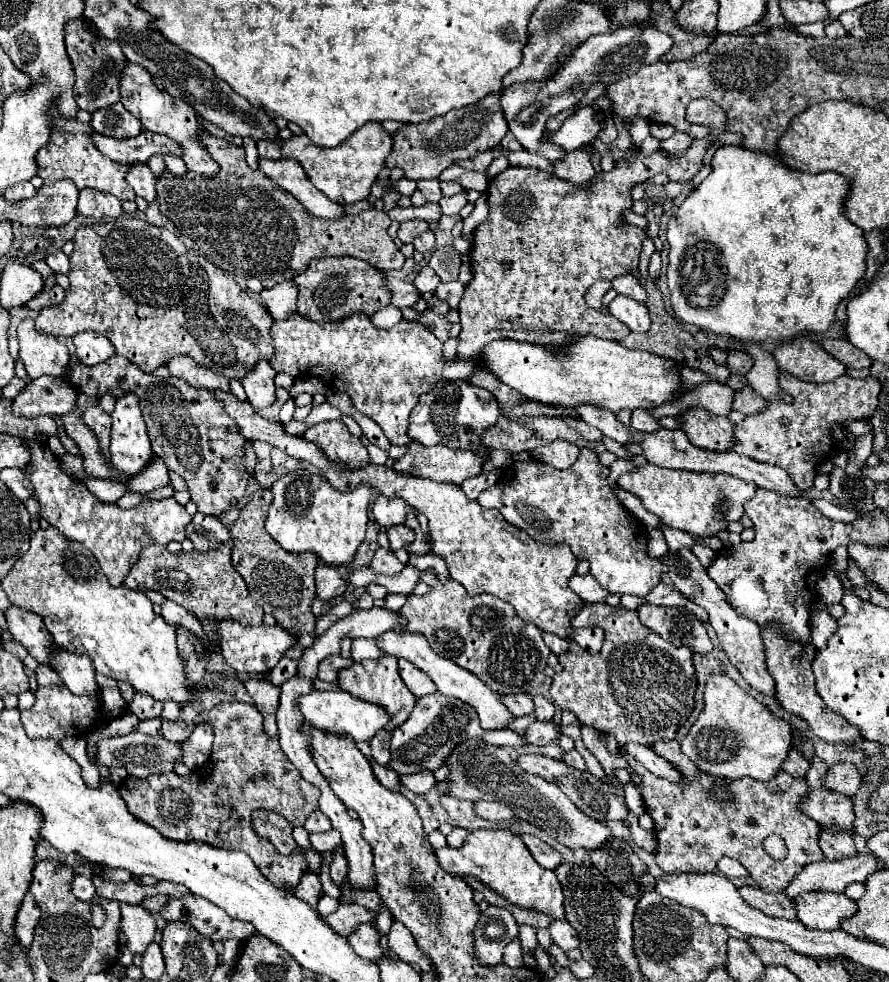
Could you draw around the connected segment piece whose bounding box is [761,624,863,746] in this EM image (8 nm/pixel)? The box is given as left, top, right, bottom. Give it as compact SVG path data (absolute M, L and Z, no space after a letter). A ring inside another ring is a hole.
M767 624L765 628L761 628L761 640L765 646L765 656L767 656L767 670L775 680L775 696L781 702L781 706L803 718L815 732L815 736L819 736L821 740L829 742L829 744L843 744L843 746L853 746L855 742L863 740L859 728L855 728L853 724L849 724L843 716L831 712L823 700L819 698L817 690L815 690L815 678L811 672L811 662L817 654L817 648L809 642L791 642L787 646L787 638L783 632L779 632L779 624Z

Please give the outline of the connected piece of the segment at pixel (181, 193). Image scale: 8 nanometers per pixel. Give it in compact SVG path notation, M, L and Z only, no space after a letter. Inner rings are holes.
M203 134L203 144L207 144L211 156L220 166L217 176L221 182L215 184L215 176L197 174L191 170L187 170L187 174L183 176L175 176L173 172L165 170L155 182L155 190L157 190L155 202L159 204L161 214L165 214L175 224L181 242L189 250L195 250L197 254L207 256L207 260L211 260L231 276L257 278L257 280L273 278L275 282L293 280L299 272L307 268L311 260L327 258L327 256L355 256L383 272L399 270L405 264L405 256L399 252L393 238L387 234L391 220L385 212L369 208L355 216L343 214L343 218L339 220L319 220L315 216L309 216L303 210L303 204L299 204L299 200L295 200L289 192L281 190L279 186L275 186L259 170L253 170L247 166L243 148L231 142L227 142L227 148L225 148L223 142L227 140L215 138L211 134Z

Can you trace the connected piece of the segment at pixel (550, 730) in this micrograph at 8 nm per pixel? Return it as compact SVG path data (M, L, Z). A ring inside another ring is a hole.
M549 720L549 722L535 722L529 726L525 738L529 744L533 746L545 746L549 744L551 740L555 740L559 736L559 726L555 724L555 720Z

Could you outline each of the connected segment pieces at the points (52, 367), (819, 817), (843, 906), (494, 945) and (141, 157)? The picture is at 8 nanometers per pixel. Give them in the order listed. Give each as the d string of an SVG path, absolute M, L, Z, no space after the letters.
M27 318L17 328L19 356L31 378L43 374L63 376L69 366L69 350L55 336L35 330L35 320Z
M815 758L811 762L811 770L807 774L807 786L809 792L801 798L799 810L807 814L809 818L817 820L821 826L829 828L853 828L853 804L849 796L843 796L841 792L833 792L825 788L825 776L827 776L827 764Z
M805 892L795 898L797 918L807 928L817 930L837 930L841 920L857 912L855 900L847 898L843 892Z
M489 906L475 926L475 958L479 964L499 964L505 946L517 938L519 924L501 906Z
M143 130L135 140L115 140L109 136L101 136L97 132L91 134L91 140L95 148L103 152L103 156L109 156L119 164L147 162L153 154L167 155L167 152L182 157L181 148L171 138L147 130Z

